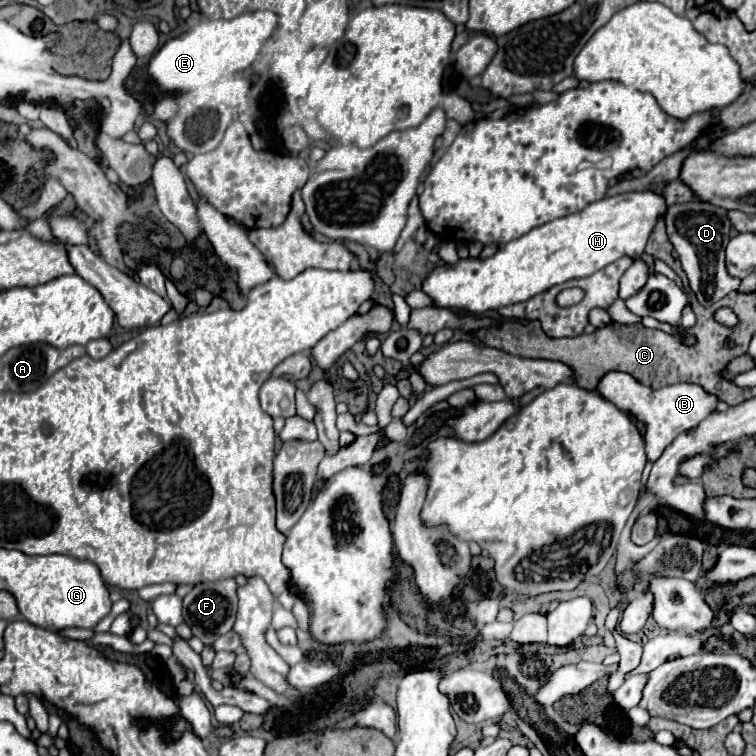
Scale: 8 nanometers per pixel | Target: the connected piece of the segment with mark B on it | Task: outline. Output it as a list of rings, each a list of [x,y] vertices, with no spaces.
[[[624,372],[606,374],[600,380],[598,392],[606,400],[616,404],[620,410],[632,412],[636,418],[640,418],[646,424],[644,440],[646,440],[646,456],[650,458],[650,462],[656,462],[662,456],[664,448],[668,448],[678,434],[698,426],[718,404],[716,396],[704,394],[704,390],[700,390],[700,386],[696,386],[696,384],[672,384],[672,386],[664,386],[660,390],[652,390]]]

